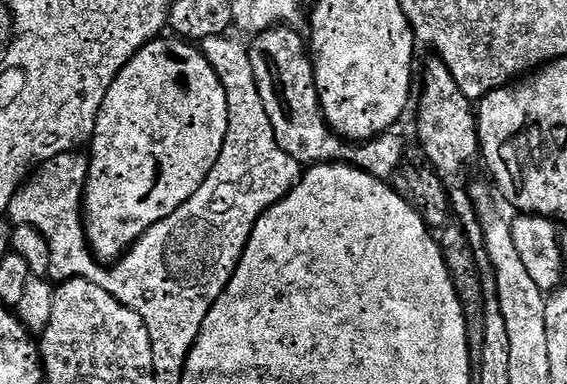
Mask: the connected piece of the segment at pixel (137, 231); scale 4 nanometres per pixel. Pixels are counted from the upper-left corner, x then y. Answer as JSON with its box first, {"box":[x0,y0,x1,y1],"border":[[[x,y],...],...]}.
{"box":[84,37,231,261],"border":[[[159,37],[153,39],[151,43],[142,47],[134,58],[130,59],[128,65],[124,65],[124,69],[108,89],[102,111],[98,115],[98,124],[94,130],[92,140],[94,155],[91,154],[89,156],[90,177],[86,180],[84,232],[86,231],[87,237],[90,238],[90,247],[95,251],[93,254],[99,260],[110,259],[109,261],[117,261],[121,259],[146,232],[153,230],[157,223],[164,221],[172,213],[176,213],[176,209],[180,209],[180,205],[184,205],[189,201],[200,189],[200,185],[204,185],[204,181],[213,173],[214,167],[220,161],[222,150],[226,148],[226,138],[230,132],[231,105],[230,96],[225,84],[222,83],[221,75],[215,70],[214,64],[210,59],[203,52],[201,55],[194,48],[197,46],[193,42],[187,41],[182,37],[173,37],[174,39],[166,38]]]}

